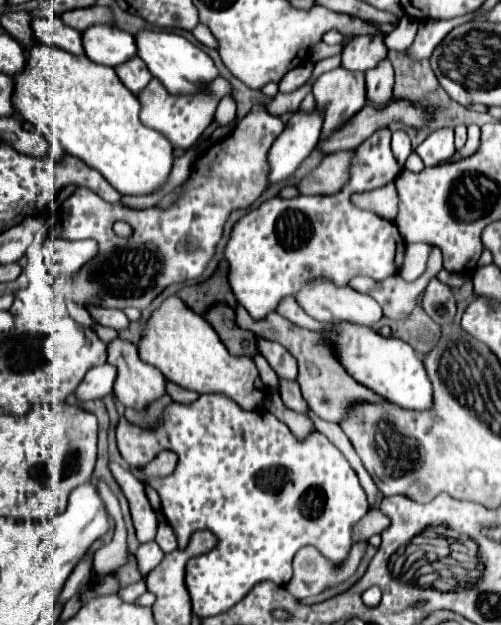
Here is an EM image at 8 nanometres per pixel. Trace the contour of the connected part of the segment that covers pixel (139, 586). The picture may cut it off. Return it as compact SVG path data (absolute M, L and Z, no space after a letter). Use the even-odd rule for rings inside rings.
M140 581L140 583L136 583L136 585L128 585L126 589L120 589L118 593L122 595L124 601L136 601L142 593L146 593L146 583Z

